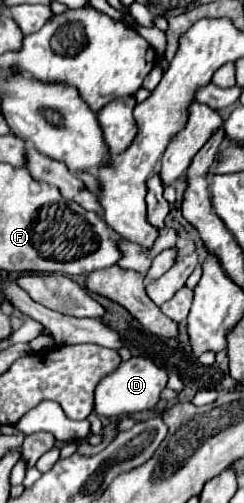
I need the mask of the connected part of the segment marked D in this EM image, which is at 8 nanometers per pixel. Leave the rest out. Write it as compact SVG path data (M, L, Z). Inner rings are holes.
M131 356L129 360L121 360L114 372L99 380L95 388L95 412L99 416L111 418L155 408L165 384L167 384L167 372L164 367L157 366L153 360L145 356Z

